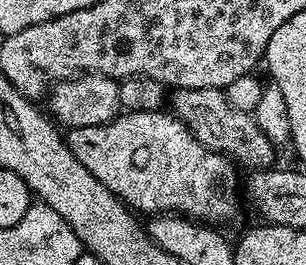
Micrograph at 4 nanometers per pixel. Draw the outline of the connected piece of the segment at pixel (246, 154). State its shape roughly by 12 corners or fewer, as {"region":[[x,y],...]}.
{"region":[[220,88],[178,89],[170,110],[208,151],[247,169],[277,147]]}

